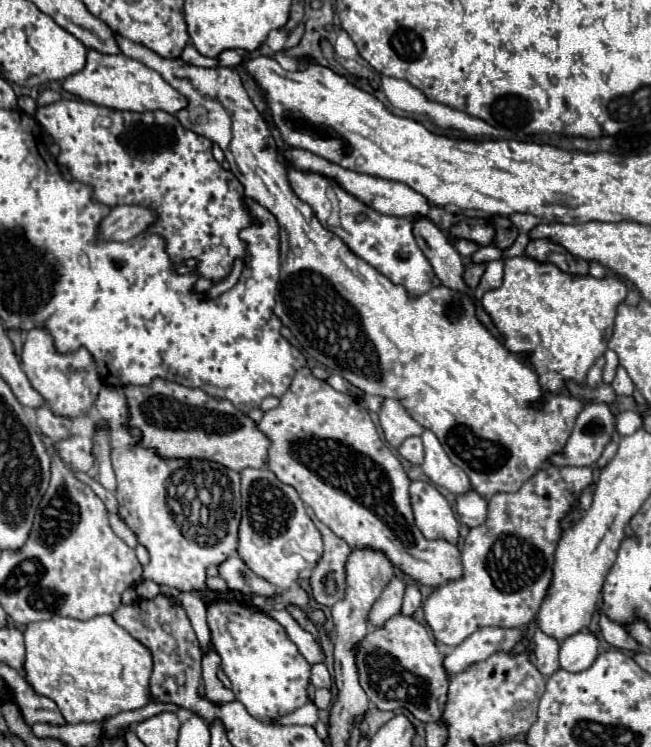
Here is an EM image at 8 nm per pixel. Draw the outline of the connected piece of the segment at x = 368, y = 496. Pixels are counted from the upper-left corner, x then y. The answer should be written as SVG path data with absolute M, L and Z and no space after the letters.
M305 366L297 370L289 390L281 396L281 404L265 412L259 422L259 430L271 438L267 468L281 482L293 486L299 498L313 508L317 520L329 526L351 548L369 548L385 554L395 568L429 588L439 588L463 576L459 548L445 540L427 540L415 526L409 496L411 480L407 478L401 462L381 442L361 398L333 390L327 382L315 378Z

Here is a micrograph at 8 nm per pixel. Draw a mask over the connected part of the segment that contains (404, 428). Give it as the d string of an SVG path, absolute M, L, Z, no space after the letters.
M385 398L379 410L379 424L383 428L383 436L391 446L399 446L405 438L409 436L421 436L423 434L423 426L417 424L409 412L405 410L405 406L399 400L393 398Z

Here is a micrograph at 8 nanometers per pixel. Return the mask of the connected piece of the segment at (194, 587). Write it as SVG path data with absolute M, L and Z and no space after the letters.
M103 386L95 408L109 424L119 516L151 554L149 564L143 566L143 578L185 592L205 592L207 566L219 566L237 552L239 472L209 460L161 458L153 448L143 448L141 432L127 426L129 406L119 386Z

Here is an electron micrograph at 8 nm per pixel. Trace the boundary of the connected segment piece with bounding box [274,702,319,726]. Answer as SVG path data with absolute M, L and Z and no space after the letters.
M309 702L290 714L276 718L274 722L280 725L314 726L318 720L318 708L314 703Z

